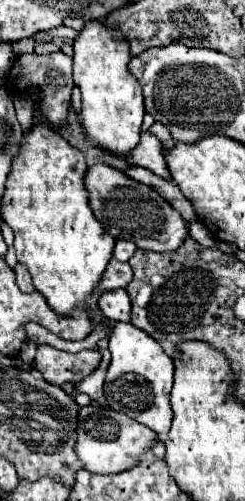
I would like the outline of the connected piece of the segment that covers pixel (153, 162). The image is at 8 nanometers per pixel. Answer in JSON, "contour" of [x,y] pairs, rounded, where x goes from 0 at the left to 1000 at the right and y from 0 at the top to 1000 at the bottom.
{"contour":[[[588,261],[588,265],[580,265],[580,277],[571,277],[571,285],[547,293],[539,309],[522,313],[522,325],[531,325],[531,329],[580,329],[580,333],[596,333],[596,337],[620,337],[637,349],[694,357],[694,345],[686,345],[686,333],[678,333],[678,321],[669,321],[661,285],[653,285],[653,277],[645,277],[629,265],[612,265],[612,261]]]}

